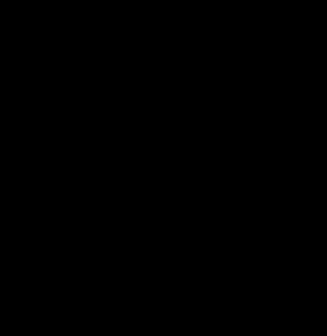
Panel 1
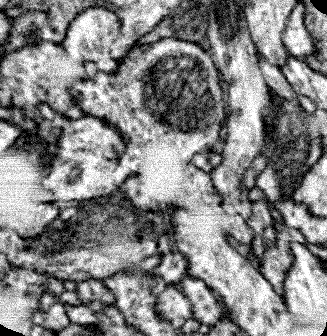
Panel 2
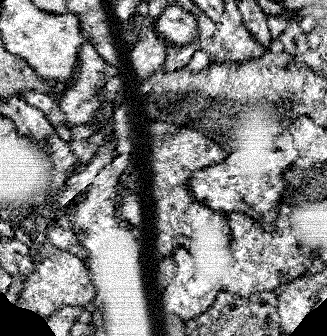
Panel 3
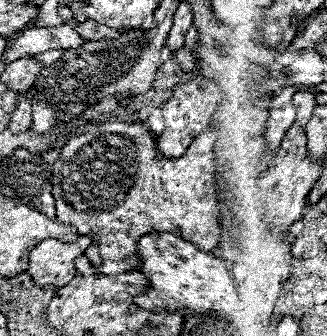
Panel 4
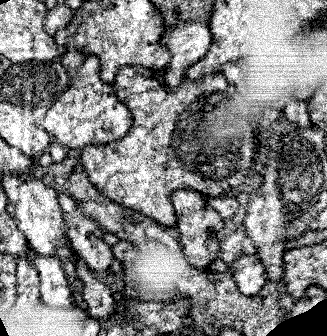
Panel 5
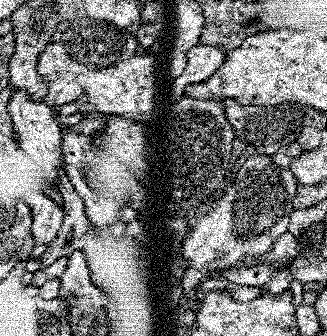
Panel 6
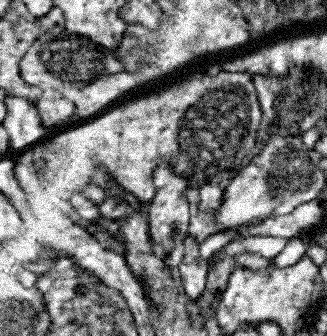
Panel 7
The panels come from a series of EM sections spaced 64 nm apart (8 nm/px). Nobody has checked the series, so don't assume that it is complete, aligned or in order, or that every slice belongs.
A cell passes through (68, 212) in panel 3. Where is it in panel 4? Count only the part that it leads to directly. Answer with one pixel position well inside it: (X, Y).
(125, 66)

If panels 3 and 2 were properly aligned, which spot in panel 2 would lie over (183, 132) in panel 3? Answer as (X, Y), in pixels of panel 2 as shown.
(153, 208)

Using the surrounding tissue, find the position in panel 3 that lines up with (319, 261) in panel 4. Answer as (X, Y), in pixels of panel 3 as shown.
(321, 32)

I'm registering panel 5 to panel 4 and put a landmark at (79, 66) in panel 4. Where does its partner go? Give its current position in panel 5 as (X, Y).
(310, 202)

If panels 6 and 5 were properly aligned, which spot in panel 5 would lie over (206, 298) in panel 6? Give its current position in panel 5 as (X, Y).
(286, 255)

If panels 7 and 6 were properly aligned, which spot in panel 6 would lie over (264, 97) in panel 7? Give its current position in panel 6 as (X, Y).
(236, 122)

